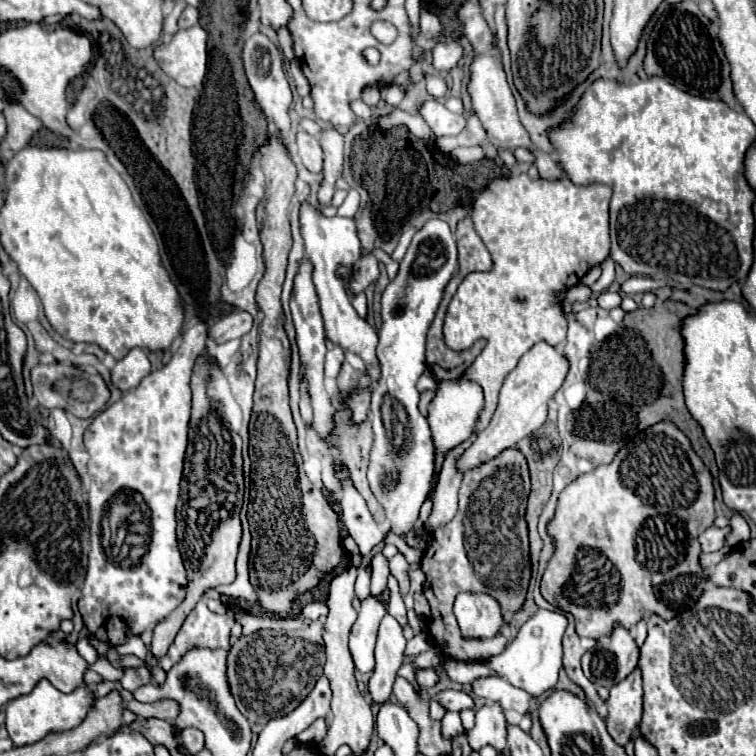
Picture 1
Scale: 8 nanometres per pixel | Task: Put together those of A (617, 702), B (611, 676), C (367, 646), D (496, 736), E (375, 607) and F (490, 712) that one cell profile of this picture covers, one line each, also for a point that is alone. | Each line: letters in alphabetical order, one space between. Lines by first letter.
A
B
C E
D F

